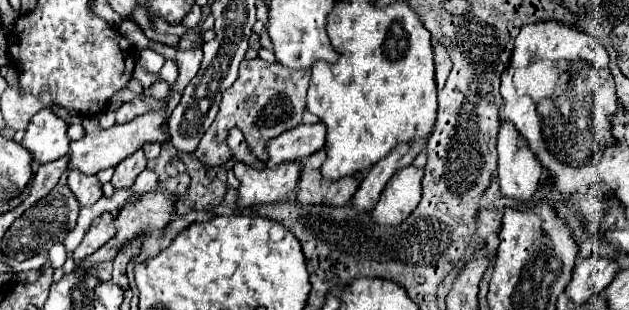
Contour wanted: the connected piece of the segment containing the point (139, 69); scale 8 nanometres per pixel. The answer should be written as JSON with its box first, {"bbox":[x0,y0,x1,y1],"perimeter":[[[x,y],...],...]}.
{"bbox":[134,65,164,89],"perimeter":[[[136,65],[134,67],[134,77],[142,83],[142,87],[144,89],[148,89],[148,87],[152,87],[154,83],[160,83],[160,81],[164,81],[162,77],[160,77],[160,73],[148,73],[142,65]]]}

